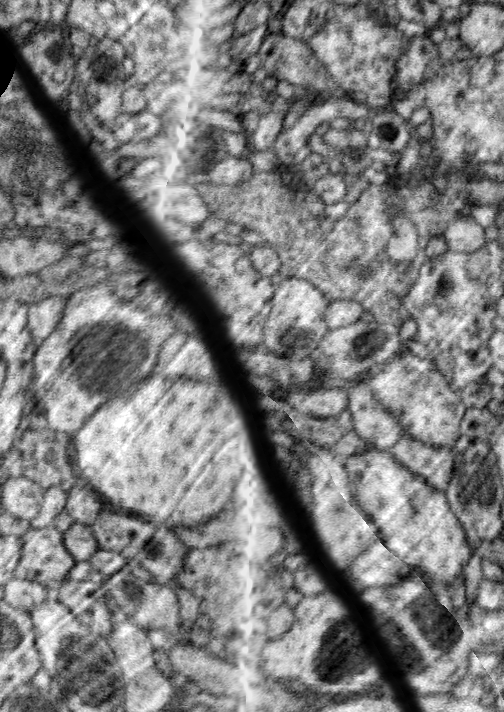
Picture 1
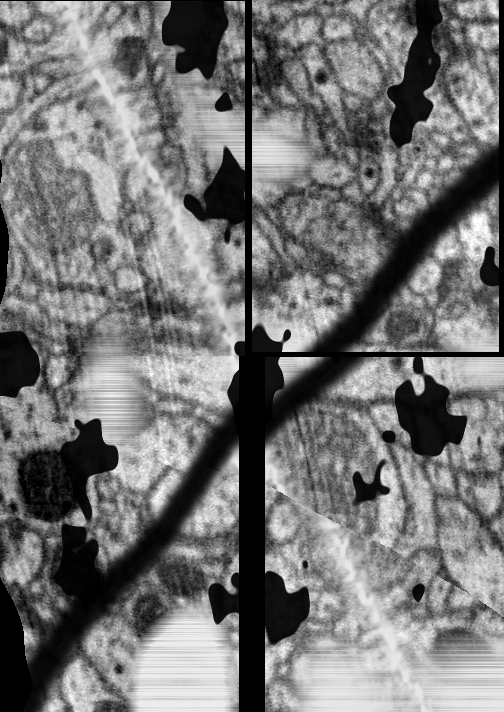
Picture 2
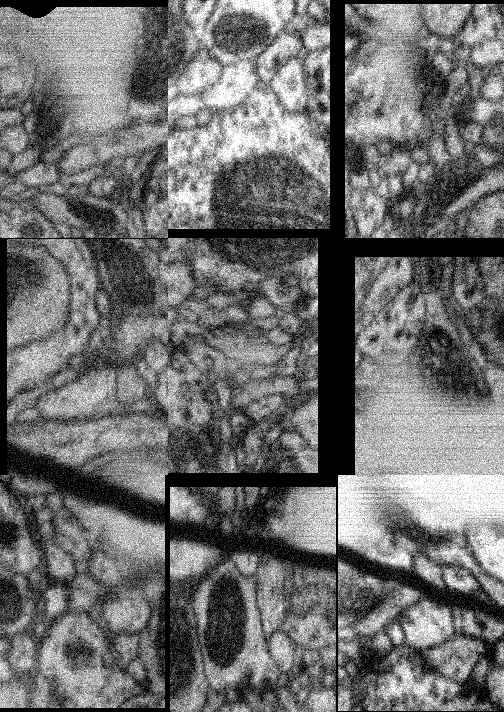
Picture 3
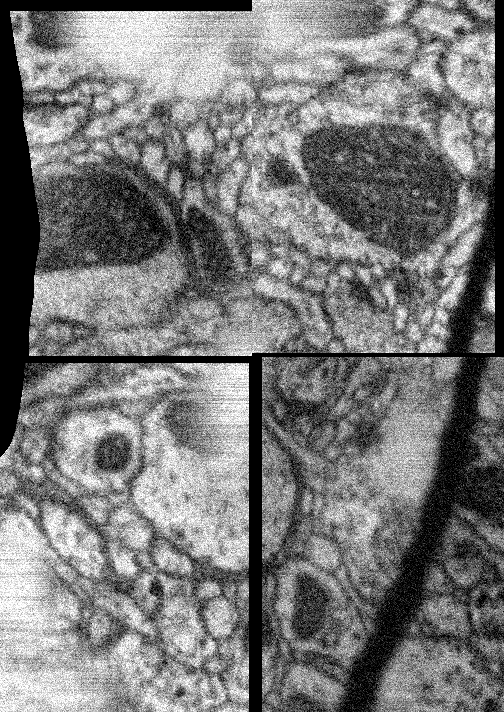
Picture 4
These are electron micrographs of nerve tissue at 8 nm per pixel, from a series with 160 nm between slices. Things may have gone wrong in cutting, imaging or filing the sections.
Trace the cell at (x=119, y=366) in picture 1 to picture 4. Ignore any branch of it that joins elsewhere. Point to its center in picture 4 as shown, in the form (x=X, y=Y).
(x=97, y=452)

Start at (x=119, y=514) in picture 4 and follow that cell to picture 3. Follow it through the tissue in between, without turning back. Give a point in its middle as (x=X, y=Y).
(x=70, y=534)

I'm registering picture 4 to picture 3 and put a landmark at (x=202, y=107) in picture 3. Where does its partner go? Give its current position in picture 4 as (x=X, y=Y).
(x=291, y=81)

